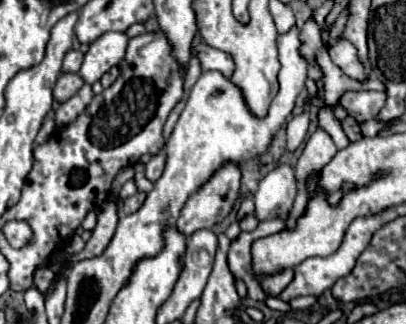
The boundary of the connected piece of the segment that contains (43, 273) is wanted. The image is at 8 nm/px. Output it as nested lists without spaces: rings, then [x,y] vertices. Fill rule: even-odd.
[[[38,267],[34,271],[34,285],[40,293],[46,293],[46,289],[52,285],[52,279],[54,279],[54,271],[50,267]]]

